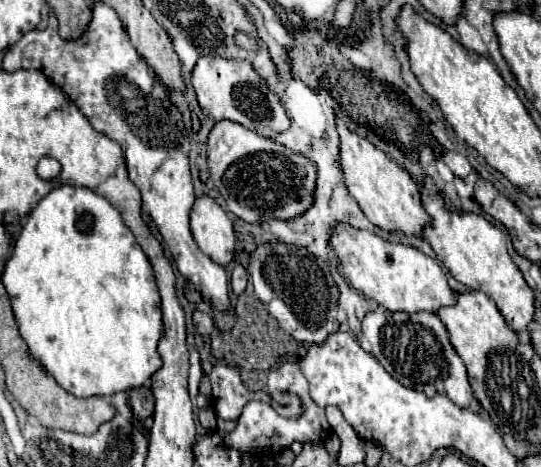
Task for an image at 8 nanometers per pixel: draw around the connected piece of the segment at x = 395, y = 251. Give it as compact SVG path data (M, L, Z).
M335 225L331 231L331 239L329 239L329 249L333 251L333 255L341 261L343 267L343 275L349 279L349 283L363 293L369 299L375 299L379 305L383 305L389 311L407 311L407 313L417 313L417 311L437 311L443 305L453 305L455 303L455 295L447 283L447 277L443 273L443 269L439 267L439 263L431 257L427 257L425 253L421 253L415 247L403 245L403 243L393 243L381 235L375 235L369 229L357 229L353 225Z

